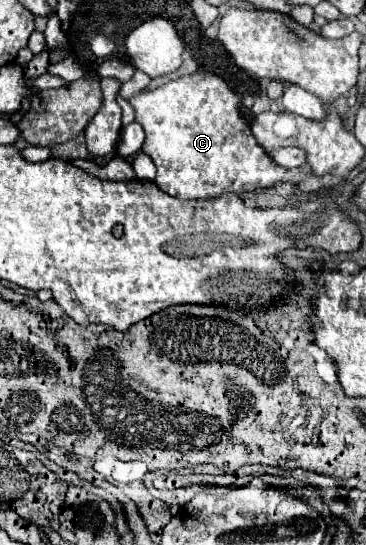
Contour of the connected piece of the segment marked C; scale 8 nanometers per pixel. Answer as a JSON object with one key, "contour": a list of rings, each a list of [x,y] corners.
{"contour":[[[202,72],[180,76],[164,86],[128,98],[128,102],[136,112],[134,120],[144,128],[146,134],[142,152],[152,158],[158,170],[154,182],[178,200],[212,200],[228,192],[240,196],[244,192],[270,188],[286,174],[286,168],[272,164],[264,148],[258,146],[258,142],[250,134],[244,118],[240,116],[240,94],[232,92],[230,86],[216,74]]]}

